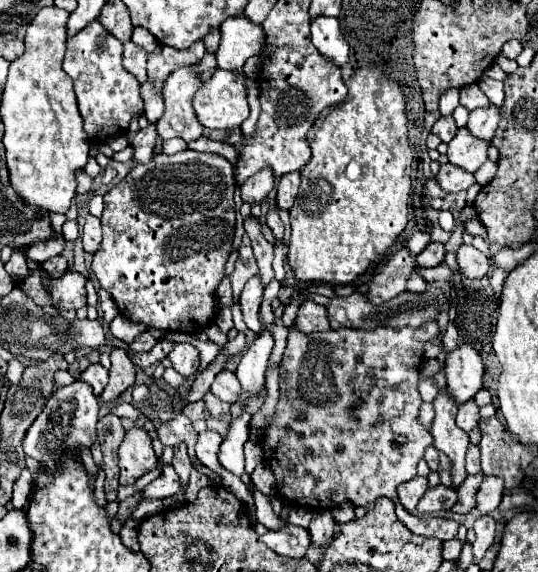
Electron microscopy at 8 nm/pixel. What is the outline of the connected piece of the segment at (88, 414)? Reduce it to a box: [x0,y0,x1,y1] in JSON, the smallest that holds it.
[22,381,98,471]

